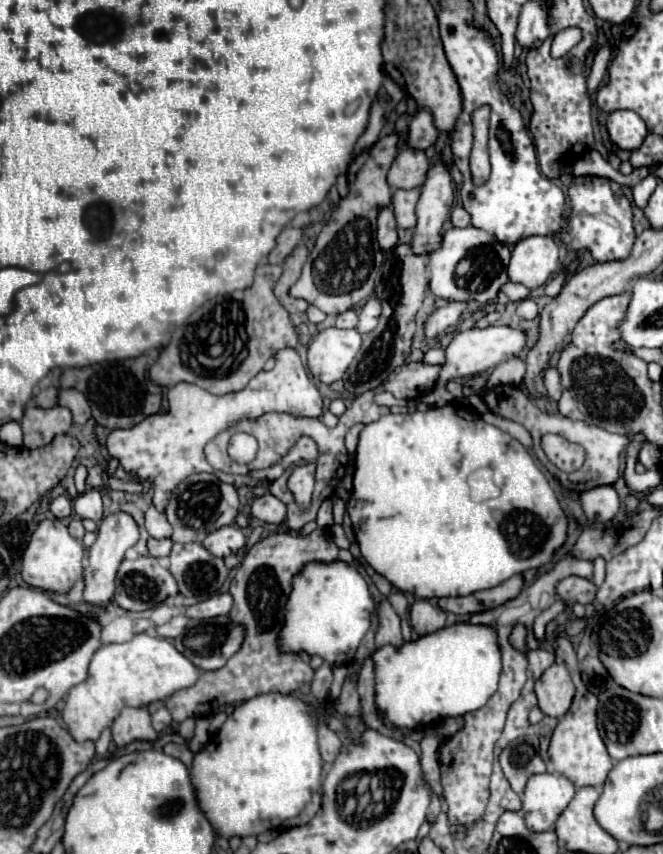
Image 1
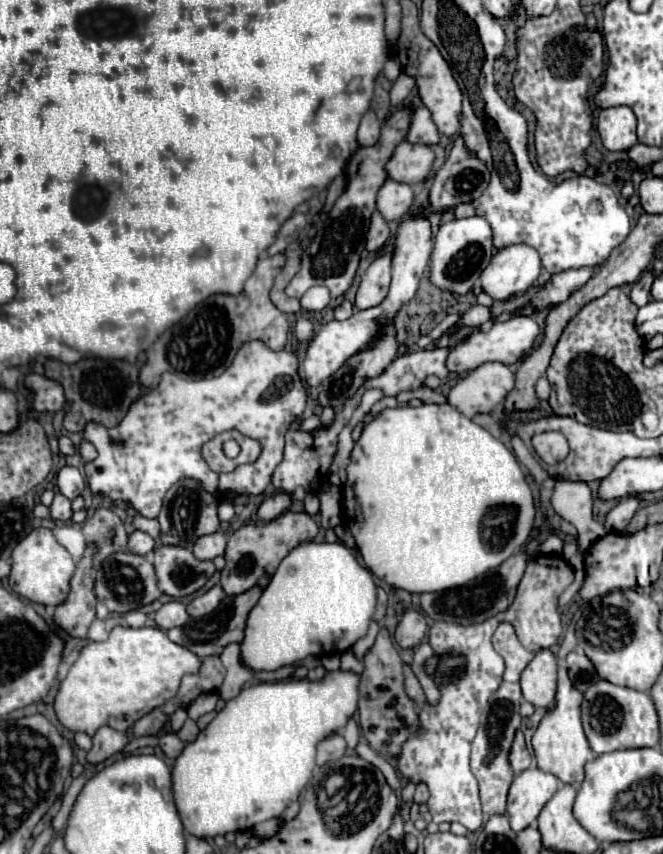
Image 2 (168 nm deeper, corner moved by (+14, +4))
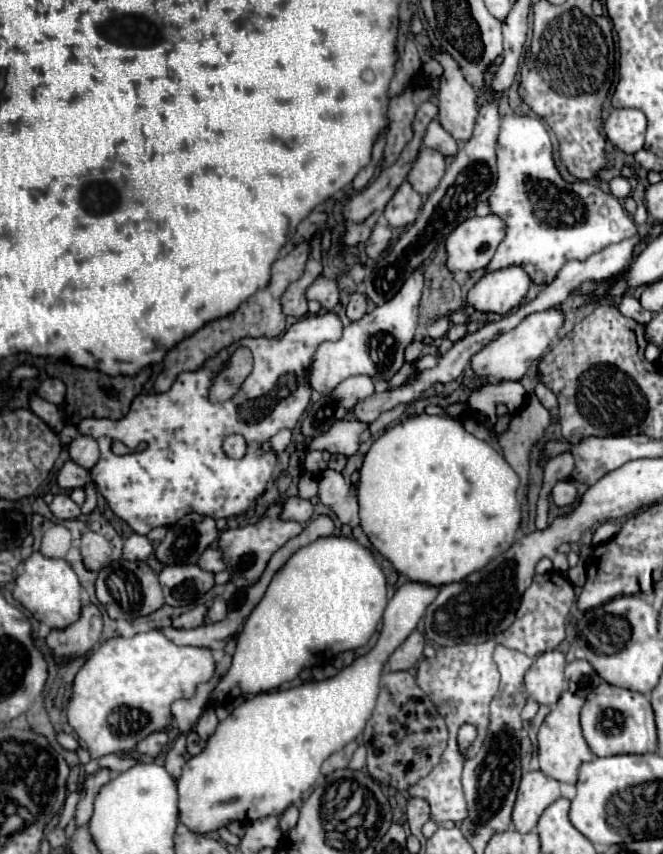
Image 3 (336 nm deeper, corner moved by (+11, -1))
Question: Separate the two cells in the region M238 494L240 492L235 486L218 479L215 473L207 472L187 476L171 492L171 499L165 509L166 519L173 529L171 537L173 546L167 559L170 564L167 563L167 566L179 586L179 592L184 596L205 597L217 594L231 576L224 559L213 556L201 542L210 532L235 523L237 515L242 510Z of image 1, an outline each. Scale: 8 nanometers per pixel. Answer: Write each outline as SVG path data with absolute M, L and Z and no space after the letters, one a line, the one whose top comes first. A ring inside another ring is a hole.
M200 472L187 476L171 492L171 499L165 509L166 519L173 529L173 543L201 543L210 532L235 523L237 515L242 510L238 494L240 492L235 486L218 479L215 473Z
M200 542L173 543L168 569L184 596L217 594L231 576L223 558L213 556Z

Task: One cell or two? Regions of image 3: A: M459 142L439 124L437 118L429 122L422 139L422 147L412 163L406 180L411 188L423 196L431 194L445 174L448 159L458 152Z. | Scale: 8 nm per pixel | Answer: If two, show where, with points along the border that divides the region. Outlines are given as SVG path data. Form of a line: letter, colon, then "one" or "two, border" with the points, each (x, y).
A: two, border (422, 146), (434, 148), (447, 159)

